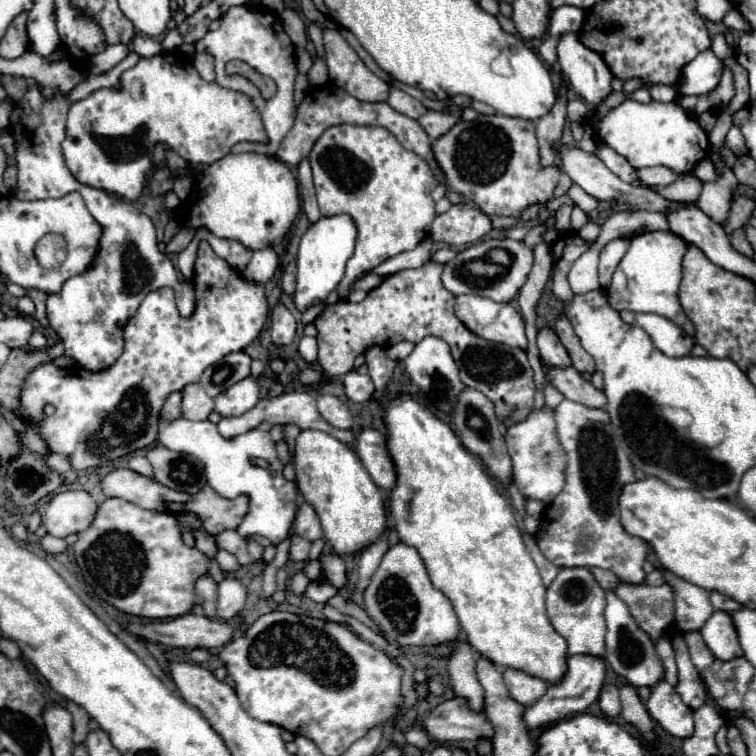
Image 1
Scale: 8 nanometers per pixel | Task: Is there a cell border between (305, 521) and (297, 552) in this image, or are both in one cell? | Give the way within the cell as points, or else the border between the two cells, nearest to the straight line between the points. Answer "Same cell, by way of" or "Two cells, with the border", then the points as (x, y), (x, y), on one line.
Two cells, with the border (291, 534), (299, 535), (300, 537), (308, 539), (308, 541), (311, 541), (315, 544)

